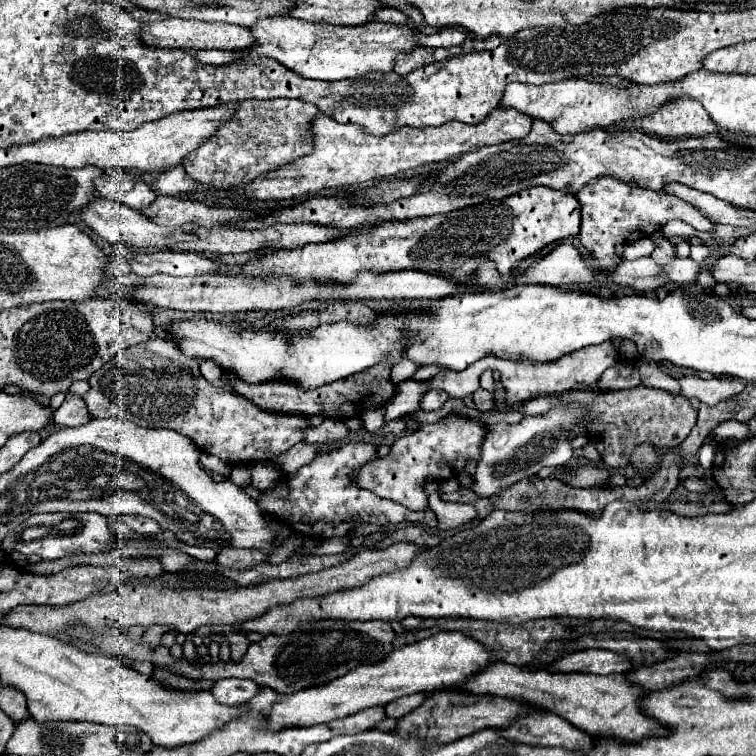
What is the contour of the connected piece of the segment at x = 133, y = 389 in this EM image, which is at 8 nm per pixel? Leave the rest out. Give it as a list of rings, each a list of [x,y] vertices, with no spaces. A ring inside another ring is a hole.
[[[163,339],[151,343],[117,353],[89,377],[91,389],[83,399],[93,417],[127,417],[145,427],[171,427],[229,465],[267,461],[273,453],[279,455],[303,441],[307,423],[301,415],[263,411],[245,397],[207,383],[199,373],[199,359],[183,355],[177,343]],[[151,343],[159,353],[149,349]]]

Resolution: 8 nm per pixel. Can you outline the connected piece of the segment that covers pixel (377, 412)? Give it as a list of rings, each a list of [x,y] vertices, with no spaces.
[[[367,409],[367,411],[361,413],[363,425],[365,425],[365,429],[369,433],[377,433],[383,427],[383,423],[385,423],[383,413],[385,413],[385,409]]]

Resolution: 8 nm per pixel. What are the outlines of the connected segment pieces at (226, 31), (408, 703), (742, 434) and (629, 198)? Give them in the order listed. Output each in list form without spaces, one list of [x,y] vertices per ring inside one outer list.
[[[165,19],[159,23],[143,23],[143,41],[153,47],[175,47],[175,49],[249,49],[255,45],[253,31],[231,23],[205,23],[187,19]]]
[[[409,695],[409,697],[403,697],[403,699],[391,701],[387,705],[387,713],[389,713],[389,717],[403,717],[411,709],[417,709],[425,699],[427,699],[427,695]]]
[[[727,421],[727,423],[721,423],[713,435],[723,441],[723,439],[745,439],[749,437],[749,431],[747,431],[747,425],[745,423],[739,423],[739,421]]]
[[[611,177],[595,179],[583,191],[577,193],[577,199],[581,203],[581,231],[579,241],[581,245],[591,253],[591,257],[597,259],[597,267],[603,271],[609,271],[617,267],[620,257],[615,252],[615,245],[619,243],[631,243],[643,237],[649,237],[659,227],[663,227],[671,219],[679,219],[695,227],[697,231],[711,231],[713,223],[701,215],[697,207],[691,207],[691,203],[677,199],[675,195],[657,195],[653,191],[621,183]]]

